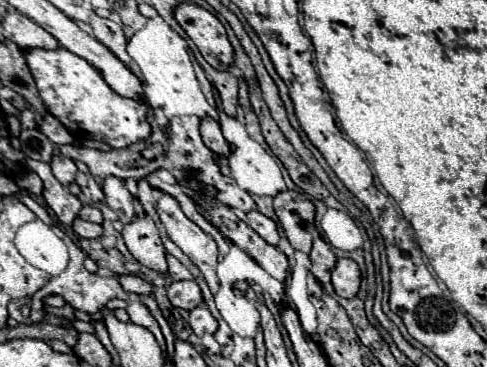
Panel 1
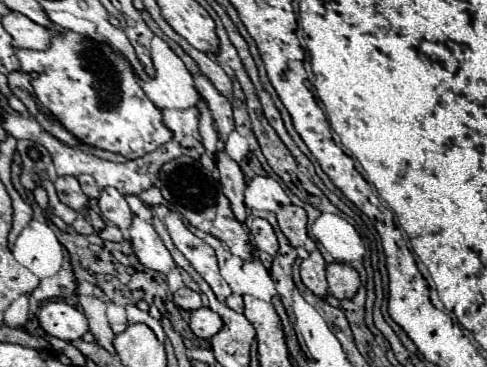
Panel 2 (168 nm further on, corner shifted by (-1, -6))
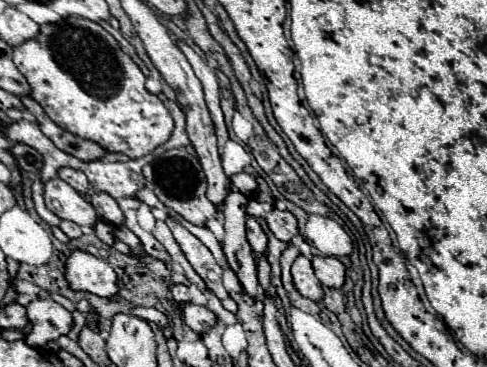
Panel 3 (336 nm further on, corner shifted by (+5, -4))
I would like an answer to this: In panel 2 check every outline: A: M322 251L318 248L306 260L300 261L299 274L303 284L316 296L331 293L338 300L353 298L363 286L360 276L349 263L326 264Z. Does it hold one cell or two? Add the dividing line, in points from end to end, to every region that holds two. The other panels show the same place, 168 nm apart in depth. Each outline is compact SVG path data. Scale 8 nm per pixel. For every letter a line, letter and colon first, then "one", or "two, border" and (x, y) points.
A: two, border (327, 265), (325, 276), (329, 292)

